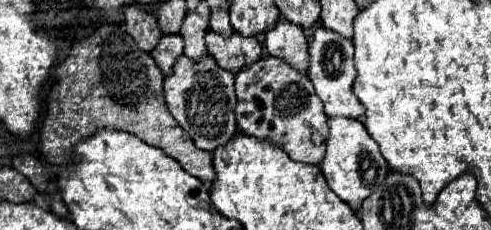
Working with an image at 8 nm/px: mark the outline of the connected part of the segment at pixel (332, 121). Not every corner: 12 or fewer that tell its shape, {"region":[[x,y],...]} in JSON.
{"region":[[329,117],[321,171],[353,209],[389,165],[363,123]]}

